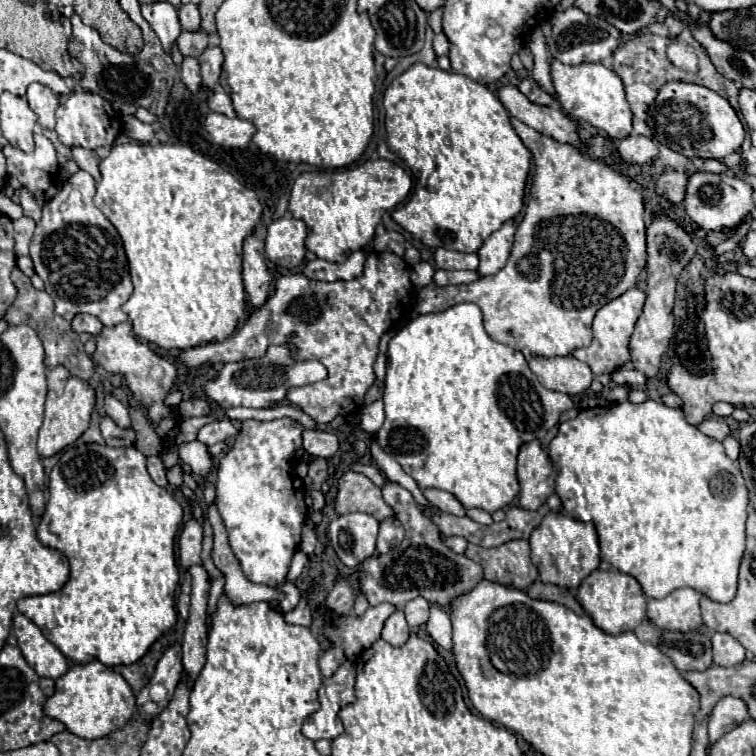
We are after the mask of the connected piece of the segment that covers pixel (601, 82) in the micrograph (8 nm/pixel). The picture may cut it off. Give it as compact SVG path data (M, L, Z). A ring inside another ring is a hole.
M553 60L551 80L555 86L557 100L569 116L591 124L613 140L623 140L631 134L631 106L625 98L621 78L611 68L589 62L583 62L579 66L565 66L559 60Z

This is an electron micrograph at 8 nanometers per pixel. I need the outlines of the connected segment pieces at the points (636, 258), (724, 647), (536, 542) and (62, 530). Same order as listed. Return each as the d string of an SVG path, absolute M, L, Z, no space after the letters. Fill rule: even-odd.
M511 120L523 144L531 150L535 162L535 178L525 206L525 216L517 226L511 256L497 274L481 276L471 284L439 288L429 284L417 292L415 310L419 314L443 312L453 304L473 302L483 312L487 334L515 350L527 360L533 356L567 356L575 348L589 346L591 320L595 312L637 284L645 268L645 222L641 186L627 174L615 172L603 162L595 162L581 154L581 148L561 144L541 132L529 128L521 120Z
M715 632L713 638L713 662L717 666L735 666L741 660L745 660L745 648L739 640L733 640L729 634Z
M549 512L541 526L533 530L531 538L531 560L539 570L539 576L543 582L565 586L567 590L575 592L585 576L589 576L593 570L599 568L599 542L597 532L593 524L577 522L563 512Z
M75 444L69 446L59 462L53 466L51 474L49 474L49 500L47 500L47 508L45 514L41 516L41 522L37 526L37 538L43 546L47 548L55 548L59 550L71 564L71 576L67 580L67 584L61 588L61 596L59 592L53 594L45 594L45 596L25 596L17 602L17 610L21 614L25 614L31 622L35 622L41 632L45 634L45 638L49 642L53 642L69 660L73 662L89 662L89 660L101 660L101 664L105 666L121 666L121 664L133 664L137 662L141 656L145 656L145 652L149 650L149 646L167 630L171 630L177 622L177 610L175 610L175 588L179 584L179 568L177 568L177 560L175 560L175 536L179 530L179 524L183 520L183 508L181 504L161 486L157 486L145 466L147 458L145 454L141 454L135 446L131 448L111 448L111 446L101 446L101 444Z

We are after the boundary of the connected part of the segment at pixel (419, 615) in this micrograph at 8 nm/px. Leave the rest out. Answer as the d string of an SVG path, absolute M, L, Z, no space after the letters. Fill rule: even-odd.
M419 596L419 598L411 600L411 602L407 602L405 608L403 608L403 612L405 612L407 624L411 628L417 628L417 626L425 624L427 618L429 618L429 602L423 596Z

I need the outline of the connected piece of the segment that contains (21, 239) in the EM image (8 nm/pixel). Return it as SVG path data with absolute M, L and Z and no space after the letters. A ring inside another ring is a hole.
M27 216L19 218L13 222L15 224L15 252L17 256L27 256L29 254L29 242L35 230L35 222Z

